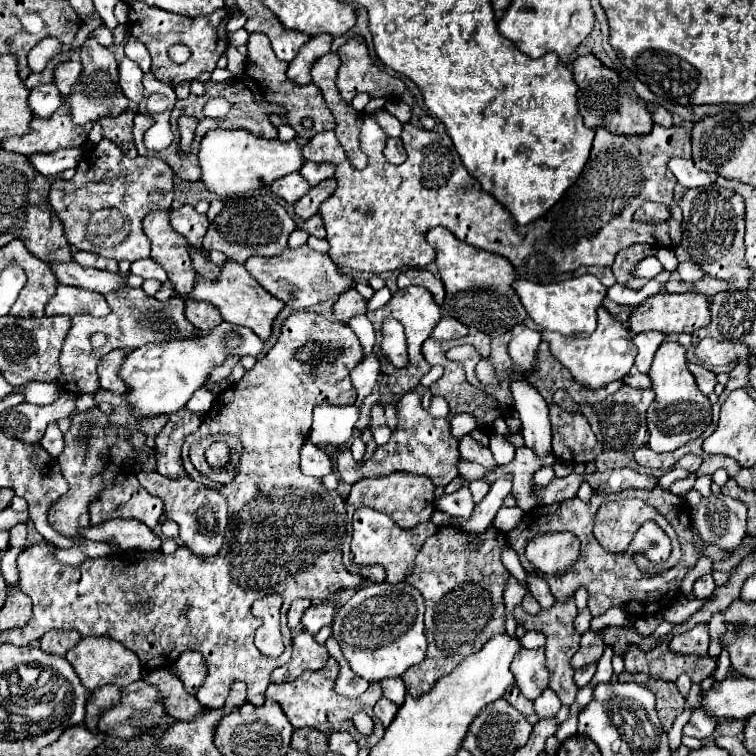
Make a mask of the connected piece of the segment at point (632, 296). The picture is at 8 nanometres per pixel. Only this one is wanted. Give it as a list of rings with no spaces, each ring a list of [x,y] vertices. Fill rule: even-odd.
[[[650,280],[648,286],[644,286],[642,290],[632,290],[632,288],[626,288],[626,286],[620,286],[620,284],[614,284],[608,288],[608,298],[614,300],[614,302],[620,302],[620,304],[628,304],[628,306],[638,306],[642,304],[648,296],[660,292],[660,284],[656,280]]]

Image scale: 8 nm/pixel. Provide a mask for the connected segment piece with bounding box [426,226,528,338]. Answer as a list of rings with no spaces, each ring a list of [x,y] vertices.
[[[440,226],[426,232],[426,242],[436,250],[436,264],[446,288],[442,310],[448,316],[460,320],[472,330],[488,334],[490,338],[496,338],[514,326],[524,324],[528,314],[512,288],[516,270],[506,258],[474,248],[458,240],[448,228]]]

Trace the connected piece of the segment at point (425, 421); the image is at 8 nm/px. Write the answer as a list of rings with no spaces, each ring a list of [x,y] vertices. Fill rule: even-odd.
[[[418,392],[404,394],[396,408],[398,408],[398,428],[392,432],[390,440],[384,446],[376,448],[372,458],[356,462],[352,458],[352,452],[346,446],[320,444],[318,448],[322,448],[332,460],[336,454],[336,470],[340,474],[340,480],[346,484],[356,484],[358,480],[372,478],[372,476],[388,476],[392,472],[410,472],[410,474],[428,476],[434,486],[448,486],[458,474],[456,462],[460,460],[458,442],[452,438],[448,430],[448,420],[432,418],[424,410],[422,396]]]

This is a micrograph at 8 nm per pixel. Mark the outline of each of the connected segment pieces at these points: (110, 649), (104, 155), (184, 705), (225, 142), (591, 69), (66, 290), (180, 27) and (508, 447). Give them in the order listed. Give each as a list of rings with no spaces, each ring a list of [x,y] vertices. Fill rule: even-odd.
[[[90,636],[90,638],[82,638],[68,654],[66,654],[66,660],[72,664],[74,672],[78,674],[82,686],[88,690],[88,692],[94,692],[96,688],[100,686],[106,686],[106,684],[114,684],[114,686],[128,686],[136,680],[140,680],[140,672],[142,672],[142,664],[140,664],[140,658],[124,648],[120,642],[112,640],[112,638],[96,638],[96,636]]]
[[[102,140],[94,150],[90,150],[80,160],[72,180],[54,180],[52,182],[50,204],[52,204],[54,212],[58,214],[58,218],[62,220],[64,234],[72,246],[76,246],[78,250],[96,252],[104,258],[134,262],[134,260],[150,256],[150,240],[142,232],[142,218],[154,210],[170,210],[170,204],[174,200],[172,176],[174,176],[174,172],[166,162],[162,162],[158,158],[144,158],[144,156],[128,158],[114,142]],[[96,212],[102,212],[102,228],[94,230],[94,236],[90,236],[88,222],[90,222],[90,216]]]
[[[156,668],[156,670],[144,670],[142,678],[148,684],[156,684],[160,688],[160,700],[164,700],[164,710],[168,716],[176,720],[192,720],[206,708],[198,702],[196,696],[186,694],[182,688],[182,682],[172,676],[170,670],[166,668]]]
[[[208,130],[200,142],[198,164],[202,172],[200,180],[204,182],[204,186],[216,196],[226,198],[258,190],[290,172],[300,170],[304,158],[300,146],[294,140],[280,142],[280,140],[256,138],[248,130]]]
[[[580,56],[572,62],[574,80],[578,84],[578,108],[588,128],[608,128],[614,134],[648,134],[652,130],[652,118],[646,110],[646,102],[634,92],[632,84],[614,70],[606,68],[596,56]]]
[[[58,286],[56,296],[46,306],[46,316],[58,316],[58,314],[90,314],[90,316],[106,316],[110,312],[108,302],[102,294],[74,288],[74,286]]]
[[[134,2],[128,10],[128,30],[134,38],[142,40],[152,56],[152,74],[164,82],[164,84],[180,84],[184,80],[196,78],[200,72],[212,72],[216,68],[218,58],[226,52],[228,48],[228,34],[226,34],[226,24],[228,24],[228,10],[220,8],[208,16],[180,16],[180,14],[170,14],[160,8],[146,6],[142,2]],[[172,44],[186,44],[192,50],[192,56],[186,64],[174,64],[168,58],[168,48]]]
[[[492,434],[490,436],[490,450],[492,450],[494,460],[498,462],[498,466],[510,464],[514,460],[514,452],[516,452],[516,448],[502,434]]]

